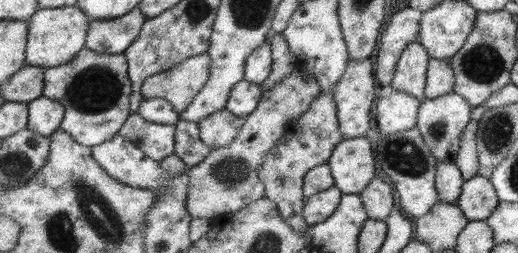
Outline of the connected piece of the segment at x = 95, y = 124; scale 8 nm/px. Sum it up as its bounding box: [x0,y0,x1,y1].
[44,47,132,146]

